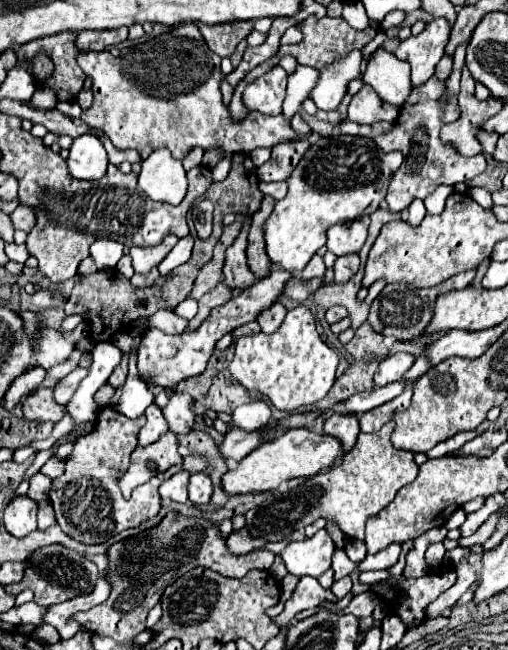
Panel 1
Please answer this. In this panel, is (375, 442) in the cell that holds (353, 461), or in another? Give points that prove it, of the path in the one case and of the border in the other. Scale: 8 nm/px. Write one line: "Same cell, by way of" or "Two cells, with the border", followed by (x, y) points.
Same cell, by way of (365, 455)

